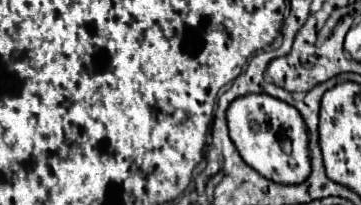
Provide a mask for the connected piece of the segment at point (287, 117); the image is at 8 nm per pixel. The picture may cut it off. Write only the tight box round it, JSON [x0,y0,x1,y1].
[227,94,311,186]

